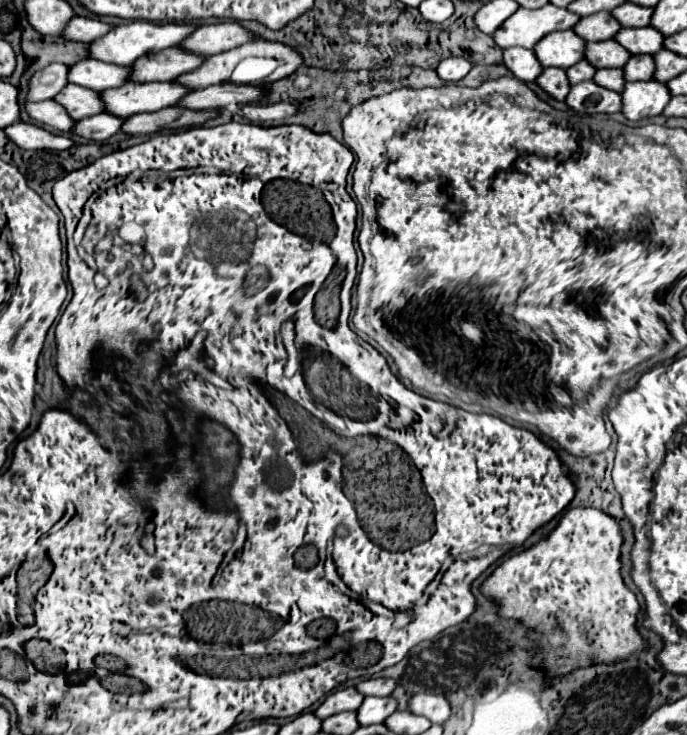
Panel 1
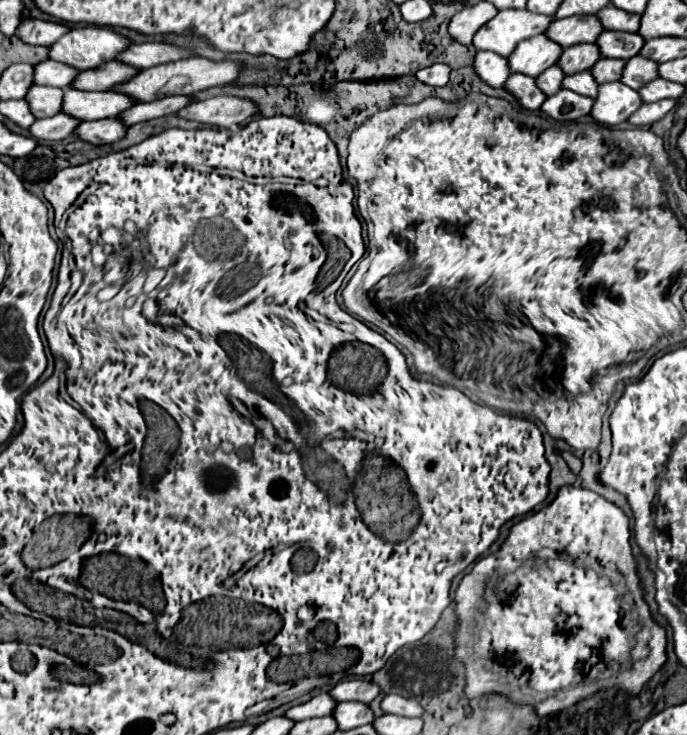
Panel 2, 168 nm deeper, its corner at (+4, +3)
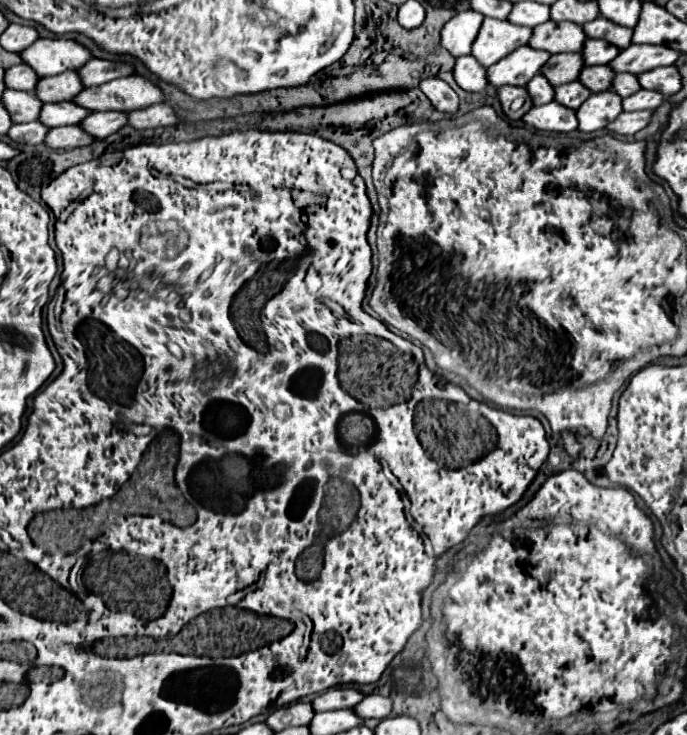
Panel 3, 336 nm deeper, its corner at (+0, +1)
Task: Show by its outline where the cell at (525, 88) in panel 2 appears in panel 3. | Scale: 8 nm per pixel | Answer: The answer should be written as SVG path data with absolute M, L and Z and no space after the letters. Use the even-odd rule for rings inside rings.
M512 85L498 87L498 97L500 97L500 103L502 103L504 113L506 113L510 119L522 119L522 115L532 109L532 99L530 99L526 87L512 87ZM518 97L524 99L524 105L522 105L522 109L514 111L514 109L512 109L512 101L518 99Z

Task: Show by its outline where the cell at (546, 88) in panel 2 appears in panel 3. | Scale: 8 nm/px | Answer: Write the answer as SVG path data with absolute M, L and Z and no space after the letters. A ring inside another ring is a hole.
M540 73L526 85L526 89L528 89L530 97L534 99L534 105L544 105L554 99L554 87Z

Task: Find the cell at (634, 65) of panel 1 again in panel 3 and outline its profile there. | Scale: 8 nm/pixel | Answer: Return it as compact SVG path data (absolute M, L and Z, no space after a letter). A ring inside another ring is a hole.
M600 65L600 67L584 67L580 73L580 81L592 91L592 93L600 93L612 87L612 79L614 79L614 71L608 65Z

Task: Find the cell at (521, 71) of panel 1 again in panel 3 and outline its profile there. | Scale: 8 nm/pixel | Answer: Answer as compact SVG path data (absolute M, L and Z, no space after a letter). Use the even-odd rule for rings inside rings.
M464 55L456 59L454 67L456 83L466 91L486 91L488 83L488 69L476 61L472 55Z

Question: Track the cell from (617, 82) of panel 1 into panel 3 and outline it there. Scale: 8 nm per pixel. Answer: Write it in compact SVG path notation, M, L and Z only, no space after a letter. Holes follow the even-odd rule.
M572 81L572 83L564 83L560 87L556 87L556 101L570 107L570 109L578 109L580 103L584 103L584 99L588 99L592 93L580 83L580 81Z

